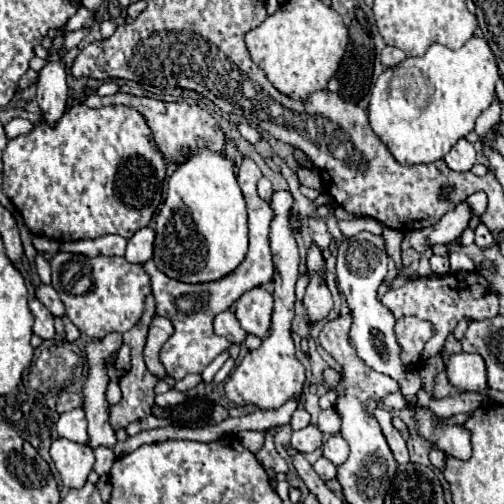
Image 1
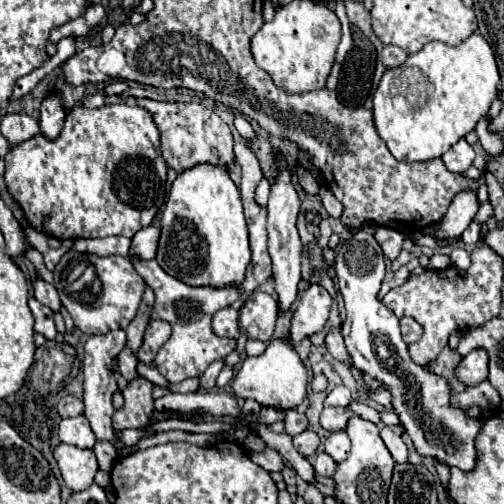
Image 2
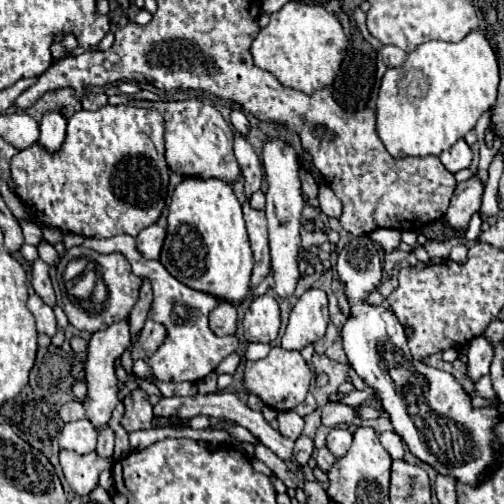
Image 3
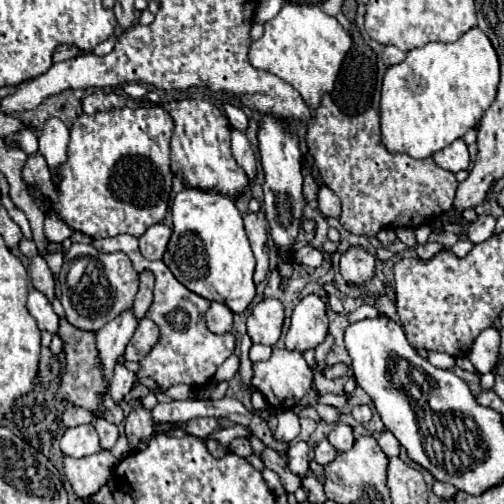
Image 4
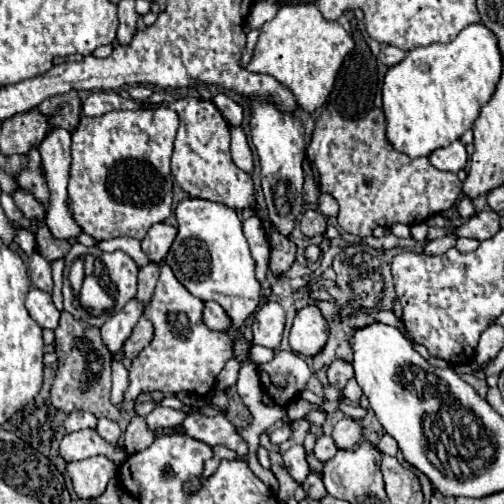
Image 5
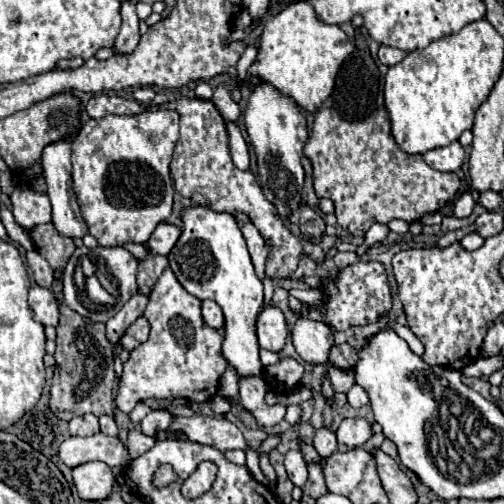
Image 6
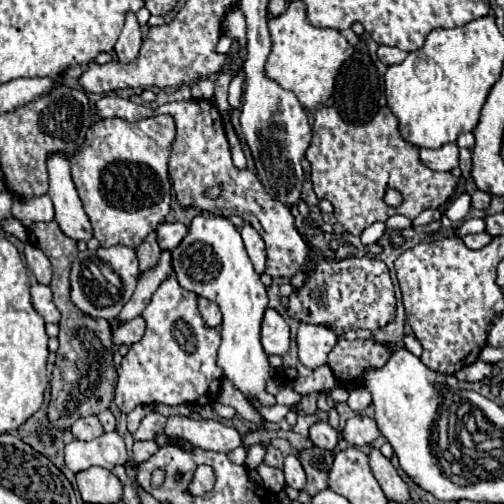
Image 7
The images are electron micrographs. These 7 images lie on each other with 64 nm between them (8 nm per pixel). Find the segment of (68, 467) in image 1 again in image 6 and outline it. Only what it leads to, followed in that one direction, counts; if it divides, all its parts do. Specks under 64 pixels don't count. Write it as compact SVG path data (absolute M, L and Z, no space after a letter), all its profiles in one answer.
M88 462L72 470L72 478L82 500L106 500L114 492L112 470L104 462Z

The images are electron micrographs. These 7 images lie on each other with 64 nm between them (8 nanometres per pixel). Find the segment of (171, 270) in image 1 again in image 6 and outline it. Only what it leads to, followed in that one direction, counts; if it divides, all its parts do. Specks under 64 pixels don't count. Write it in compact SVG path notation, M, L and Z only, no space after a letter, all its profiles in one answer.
M194 206L184 210L184 230L182 236L178 238L176 246L168 254L170 268L178 282L196 298L206 300L210 294L214 294L214 302L222 308L224 312L224 344L222 344L222 356L228 362L230 368L236 368L236 374L242 378L254 376L254 370L262 370L264 364L260 362L260 346L258 346L258 336L256 336L256 320L264 304L264 290L260 278L254 274L252 260L246 250L246 242L242 238L242 232L234 220L232 214L226 212L214 212L204 206Z

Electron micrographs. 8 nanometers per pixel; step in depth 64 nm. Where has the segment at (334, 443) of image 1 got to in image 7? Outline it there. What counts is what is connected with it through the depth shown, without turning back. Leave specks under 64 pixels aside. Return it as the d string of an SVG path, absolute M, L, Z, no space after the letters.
M358 414L346 422L346 428L342 430L342 434L344 434L344 440L350 442L352 446L364 446L374 442L380 436L380 430L374 418Z

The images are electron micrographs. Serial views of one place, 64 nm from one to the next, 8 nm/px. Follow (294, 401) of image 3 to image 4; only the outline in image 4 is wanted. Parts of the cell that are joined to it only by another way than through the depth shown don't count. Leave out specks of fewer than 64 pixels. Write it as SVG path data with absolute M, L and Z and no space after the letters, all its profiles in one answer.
M274 348L270 360L266 362L256 362L254 364L254 378L252 378L252 384L258 392L262 392L268 400L268 404L274 408L274 410L288 410L292 406L296 406L304 394L310 390L310 384L312 384L312 368L306 364L306 360L302 358L300 352L296 350L280 350L280 348Z

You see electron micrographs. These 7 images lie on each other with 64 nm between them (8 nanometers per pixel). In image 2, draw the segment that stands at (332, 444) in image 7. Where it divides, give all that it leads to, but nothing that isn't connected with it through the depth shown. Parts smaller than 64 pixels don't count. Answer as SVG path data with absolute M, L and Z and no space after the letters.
M320 452L316 462L314 462L314 470L322 476L332 476L336 470L336 462L332 460L332 456L328 456L326 452Z

